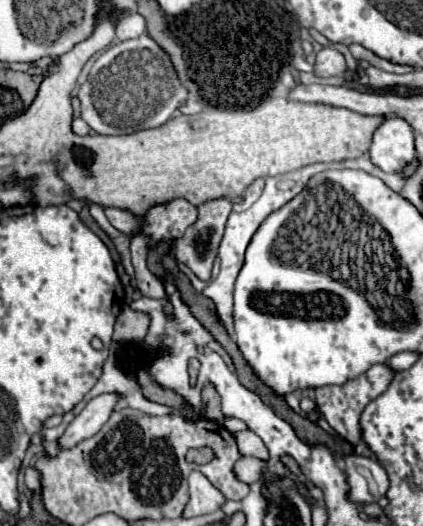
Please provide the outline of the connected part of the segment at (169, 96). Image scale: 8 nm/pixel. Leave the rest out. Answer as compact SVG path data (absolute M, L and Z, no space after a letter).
M141 34L135 40L117 42L103 50L93 64L87 82L79 88L77 98L81 100L81 118L91 126L91 130L97 134L131 134L165 124L173 116L173 110L179 108L179 102L185 102L187 90L181 86L169 56L147 34Z

